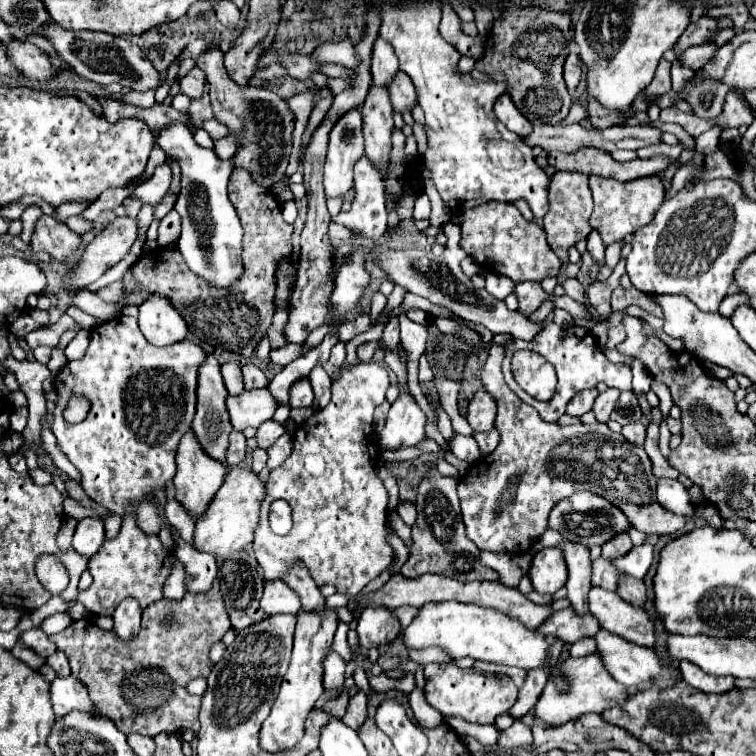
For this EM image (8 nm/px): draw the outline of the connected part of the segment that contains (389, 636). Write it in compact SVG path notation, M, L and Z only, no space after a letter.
M369 606L357 620L359 644L365 650L393 642L399 636L399 632L401 632L399 618L393 614L393 610L385 606Z

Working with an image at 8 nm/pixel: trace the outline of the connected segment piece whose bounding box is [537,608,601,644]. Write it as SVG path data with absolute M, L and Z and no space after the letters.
M565 608L555 612L547 622L543 622L543 626L539 626L537 632L545 636L555 636L573 644L579 638L593 638L599 632L599 628L601 626L599 622L595 622L595 616L591 616L591 612L579 618L579 614L575 614L571 608Z

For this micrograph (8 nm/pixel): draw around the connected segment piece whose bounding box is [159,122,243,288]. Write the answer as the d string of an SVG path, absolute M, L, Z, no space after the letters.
M175 122L161 132L161 148L181 166L181 188L175 210L183 218L183 230L179 238L179 250L197 276L215 286L233 286L243 274L241 264L241 238L243 228L237 212L227 196L227 182L233 170L233 160L221 160L213 150L197 146L187 126Z

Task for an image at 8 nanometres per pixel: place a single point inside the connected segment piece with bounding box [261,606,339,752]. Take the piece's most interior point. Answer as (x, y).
(303, 684)

